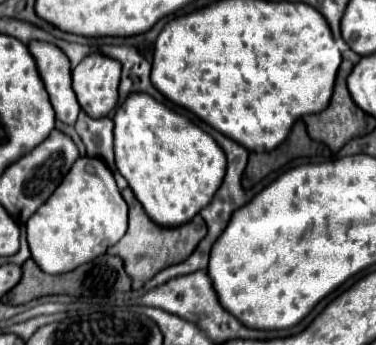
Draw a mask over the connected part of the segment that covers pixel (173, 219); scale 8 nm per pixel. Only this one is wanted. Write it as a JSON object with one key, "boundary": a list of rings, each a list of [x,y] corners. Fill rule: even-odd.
{"boundary":[[[148,94],[126,98],[116,110],[114,152],[118,172],[128,180],[146,214],[166,228],[182,226],[206,208],[226,174],[226,156],[214,138]]]}

